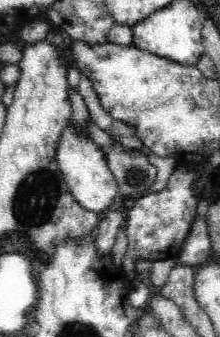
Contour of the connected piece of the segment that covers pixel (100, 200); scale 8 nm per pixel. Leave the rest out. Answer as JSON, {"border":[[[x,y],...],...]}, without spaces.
{"border":[[[65,126],[59,134],[58,148],[55,149],[55,158],[59,171],[67,182],[69,191],[73,193],[74,200],[84,205],[86,209],[93,209],[98,215],[112,208],[114,198],[118,194],[116,179],[109,168],[108,157],[104,158],[98,144],[82,138],[78,130]]]}

